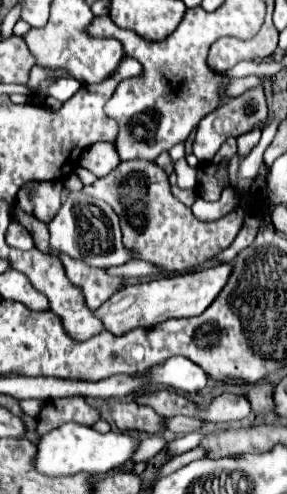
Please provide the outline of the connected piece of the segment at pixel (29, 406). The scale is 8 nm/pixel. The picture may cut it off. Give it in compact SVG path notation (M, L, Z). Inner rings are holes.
M33 398L33 400L21 400L23 412L25 412L27 416L31 416L31 418L37 418L37 414L41 412L43 406L45 406L45 400L37 400L37 398Z

